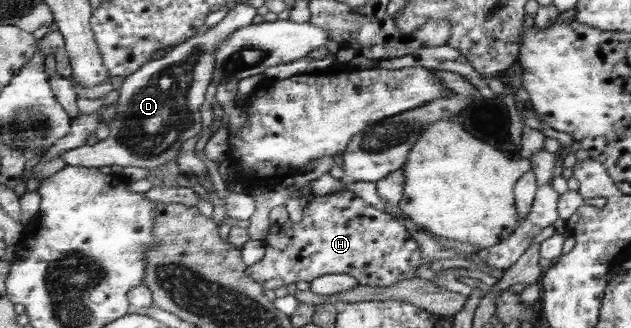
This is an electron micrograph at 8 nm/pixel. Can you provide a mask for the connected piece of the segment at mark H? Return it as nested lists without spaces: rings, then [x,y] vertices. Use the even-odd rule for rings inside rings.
[[[346,189],[315,196],[309,206],[303,209],[303,218],[300,222],[292,223],[288,220],[284,224],[271,224],[264,242],[266,247],[264,258],[248,267],[248,275],[260,283],[263,289],[273,291],[280,287],[288,287],[292,283],[301,281],[310,283],[324,275],[338,274],[350,275],[360,285],[389,287],[398,281],[415,277],[414,271],[418,269],[422,257],[418,243],[410,237],[404,225],[396,221],[396,217],[366,205],[354,192]]]

